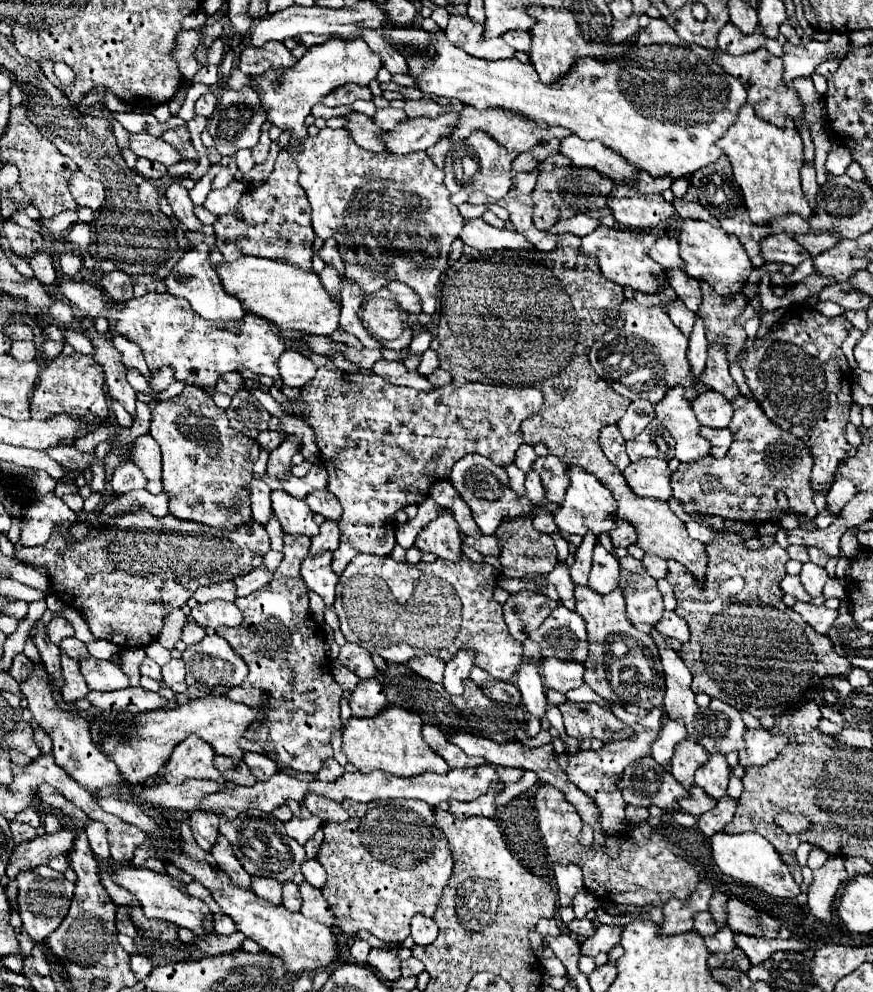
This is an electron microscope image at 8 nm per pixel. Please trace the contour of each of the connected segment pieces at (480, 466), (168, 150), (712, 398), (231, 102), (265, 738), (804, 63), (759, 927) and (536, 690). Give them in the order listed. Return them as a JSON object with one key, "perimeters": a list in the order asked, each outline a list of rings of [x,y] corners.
{"perimeters":[[[[477,453],[461,457],[453,465],[449,481],[455,487],[455,491],[463,497],[463,501],[471,507],[475,521],[485,535],[493,535],[503,517],[529,515],[531,507],[535,505],[527,497],[519,497],[515,491],[509,489],[509,477],[505,475],[505,469],[501,465],[495,465],[491,459],[485,459],[483,455]]],[[[149,133],[131,135],[129,147],[139,157],[145,157],[149,161],[159,161],[165,167],[171,167],[171,165],[175,165],[175,163],[181,161],[181,155],[177,155],[175,147],[169,147],[169,143],[165,143],[161,137],[153,137]]],[[[709,389],[705,395],[699,395],[693,401],[693,411],[695,411],[701,425],[713,427],[713,429],[727,427],[733,417],[731,401],[713,389]]],[[[225,91],[223,97],[217,103],[217,111],[209,119],[209,133],[215,141],[215,147],[221,155],[233,155],[239,149],[251,149],[259,143],[261,135],[261,125],[265,121],[265,111],[261,111],[261,101],[255,91]]],[[[285,535],[283,541],[285,541],[285,547],[283,547],[285,557],[283,557],[281,565],[275,569],[269,585],[251,593],[249,597],[241,597],[235,601],[235,605],[243,613],[241,627],[219,627],[219,629],[215,629],[215,633],[221,635],[223,639],[227,639],[229,645],[249,665],[249,675],[247,675],[245,683],[239,689],[231,689],[227,693],[227,697],[233,701],[251,705],[251,707],[257,707],[265,693],[269,693],[269,697],[271,697],[267,721],[255,723],[245,733],[245,737],[249,741],[257,741],[265,749],[265,753],[275,751],[279,755],[279,761],[277,761],[279,767],[289,765],[291,769],[301,771],[301,773],[317,773],[321,769],[321,763],[325,763],[325,759],[333,757],[331,735],[343,727],[341,717],[339,717],[339,699],[341,699],[343,691],[339,685],[335,685],[335,679],[331,675],[331,665],[327,663],[329,657],[325,653],[325,637],[317,637],[315,621],[309,611],[307,585],[299,575],[299,565],[309,555],[311,539],[305,535]]],[[[833,33],[827,41],[809,41],[807,45],[783,45],[783,63],[785,73],[783,81],[793,81],[795,77],[809,77],[815,67],[823,61],[837,59],[837,51],[847,55],[849,51],[849,37],[845,33]]],[[[731,897],[725,903],[725,911],[727,911],[727,925],[735,931],[735,933],[743,933],[743,935],[751,935],[751,937],[765,937],[765,939],[789,939],[791,933],[773,917],[769,917],[763,911],[757,911],[755,907],[743,903],[737,897]]],[[[523,659],[521,667],[517,669],[515,683],[523,695],[523,703],[531,715],[537,719],[545,717],[545,687],[541,681],[539,665],[533,663],[531,659]]]]}

